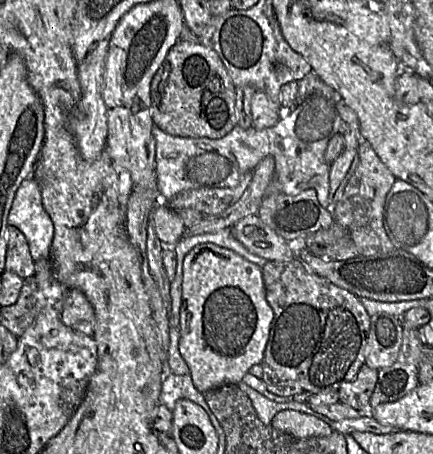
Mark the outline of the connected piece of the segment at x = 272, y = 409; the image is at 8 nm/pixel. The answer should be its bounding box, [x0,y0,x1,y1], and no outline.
[237,381,331,426]

